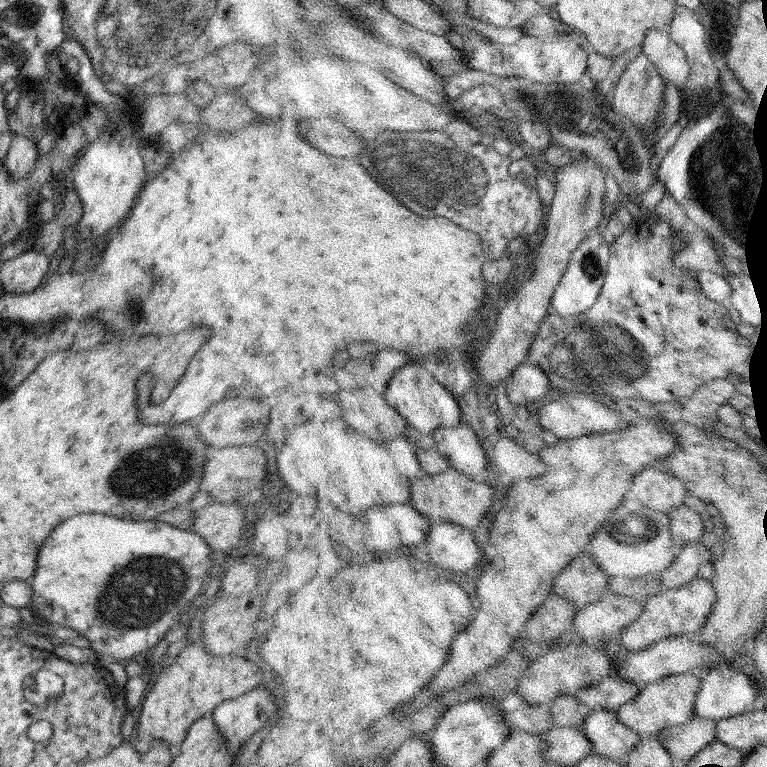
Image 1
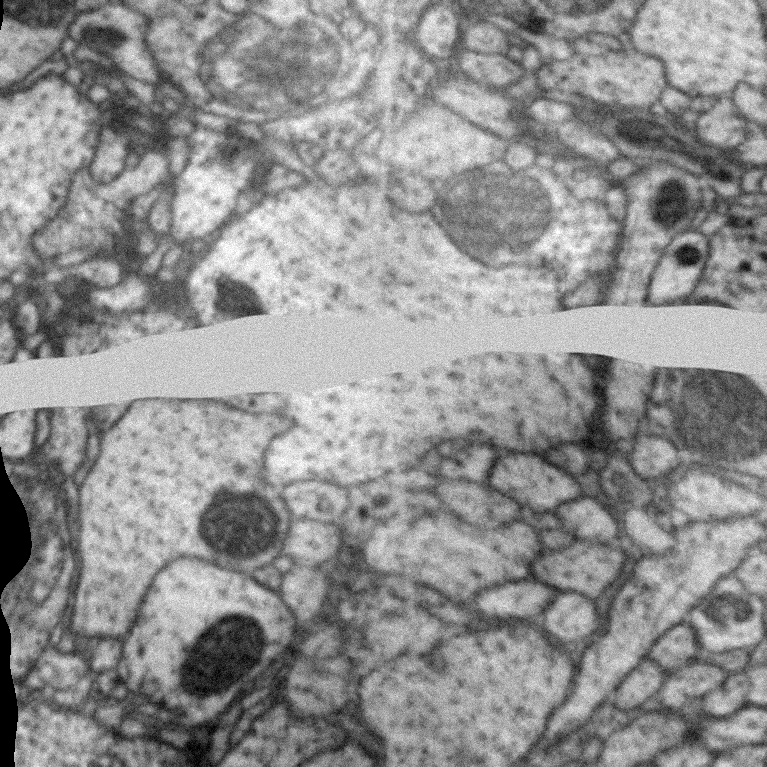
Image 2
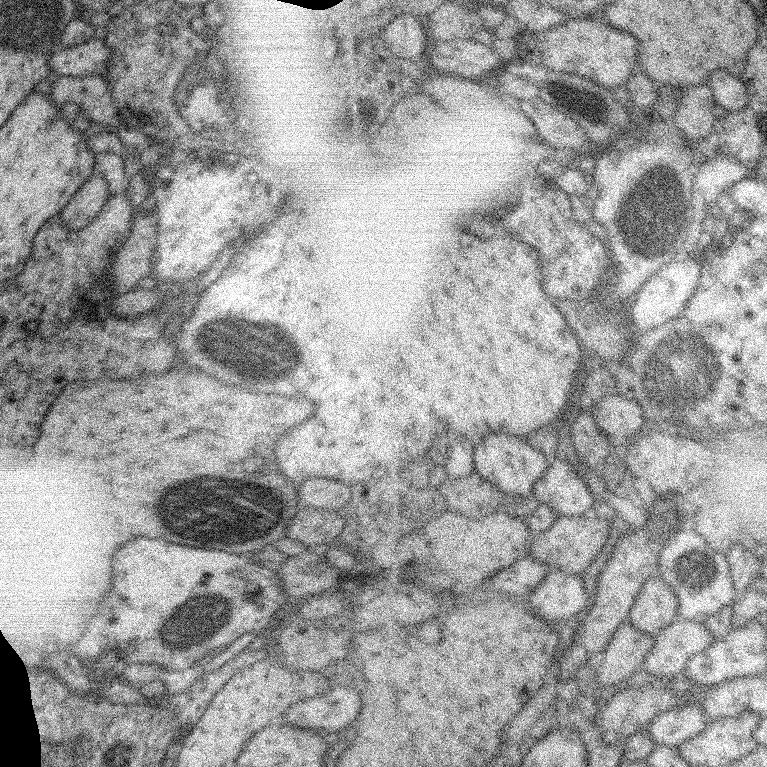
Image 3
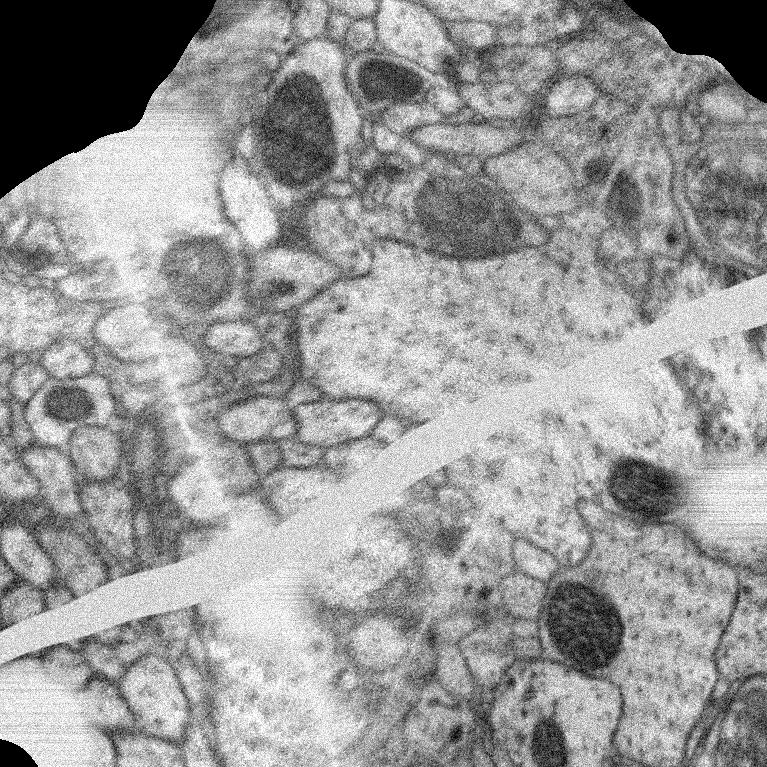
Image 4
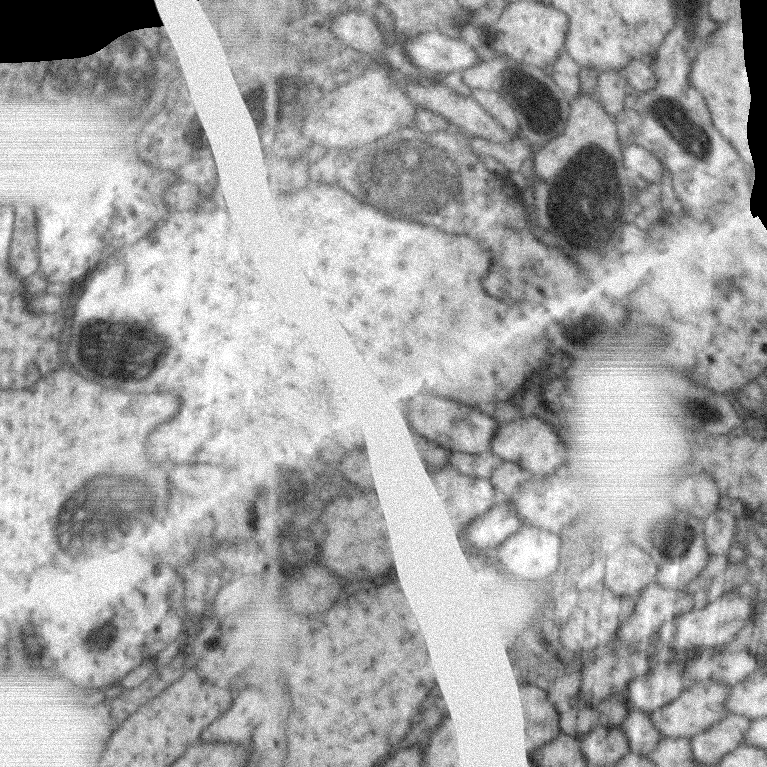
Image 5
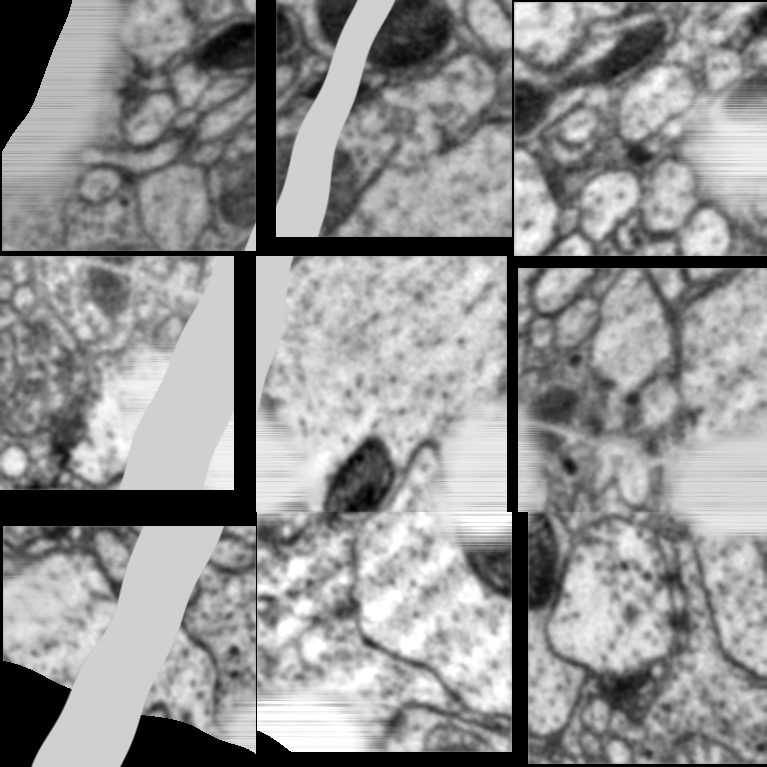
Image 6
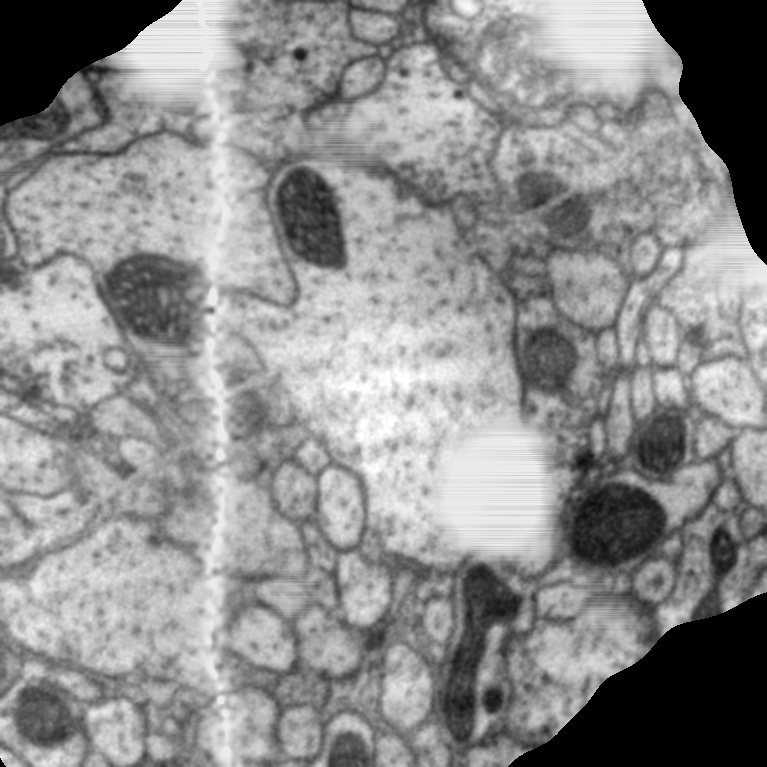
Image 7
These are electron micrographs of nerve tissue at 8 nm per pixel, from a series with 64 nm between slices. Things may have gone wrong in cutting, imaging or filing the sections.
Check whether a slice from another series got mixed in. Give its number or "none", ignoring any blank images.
none

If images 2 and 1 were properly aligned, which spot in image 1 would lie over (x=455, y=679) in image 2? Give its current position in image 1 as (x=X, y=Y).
(x=357, y=605)

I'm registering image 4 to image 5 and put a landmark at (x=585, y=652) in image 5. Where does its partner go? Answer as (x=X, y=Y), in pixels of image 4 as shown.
(x=99, y=546)

